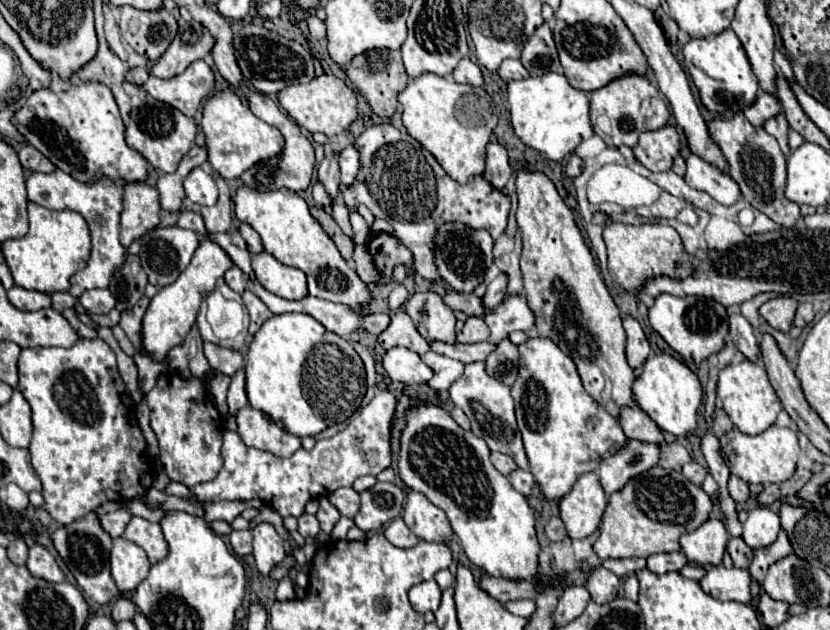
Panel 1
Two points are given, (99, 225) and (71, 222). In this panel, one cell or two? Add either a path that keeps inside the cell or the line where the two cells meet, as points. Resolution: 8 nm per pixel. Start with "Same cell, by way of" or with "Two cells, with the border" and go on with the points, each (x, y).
Two cells, with the border (28, 203), (38, 204), (54, 211), (72, 210), (85, 218), (85, 222), (87, 222), (90, 230), (92, 244), (90, 258), (85, 268), (72, 277)

